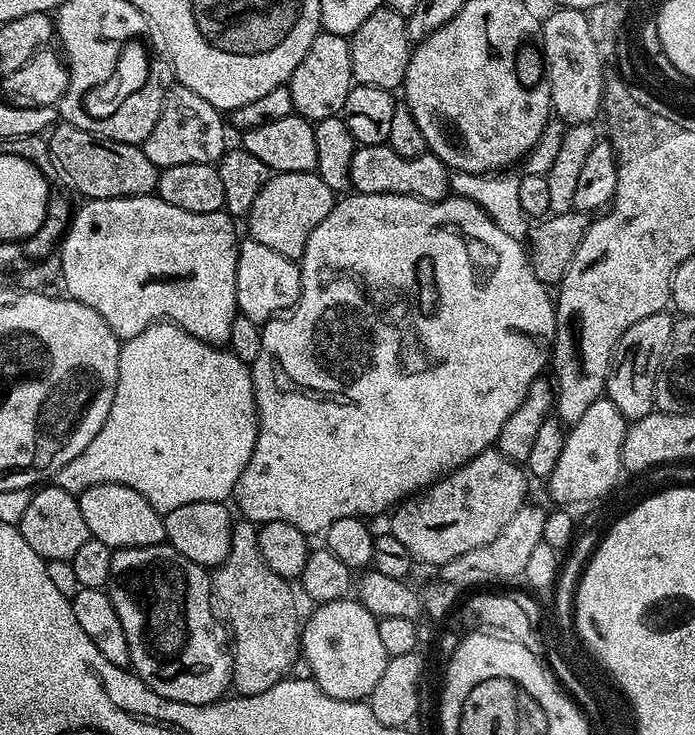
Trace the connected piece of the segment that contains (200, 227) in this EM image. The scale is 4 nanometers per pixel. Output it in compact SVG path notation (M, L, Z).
M153 194L88 200L75 209L72 223L68 225L59 243L60 272L63 291L71 299L90 306L114 330L121 341L142 334L157 322L171 322L182 330L194 334L207 344L227 345L237 318L236 275L238 274L237 221L221 210L210 214L194 214L178 210L170 202Z

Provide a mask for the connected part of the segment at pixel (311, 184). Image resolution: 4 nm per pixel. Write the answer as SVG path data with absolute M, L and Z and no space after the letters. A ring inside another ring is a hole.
M278 172L269 175L266 186L262 186L262 194L254 198L254 206L250 206L248 211L247 235L262 242L262 246L270 246L270 250L278 250L278 254L299 261L314 226L330 214L333 203L332 188L322 182L317 172Z

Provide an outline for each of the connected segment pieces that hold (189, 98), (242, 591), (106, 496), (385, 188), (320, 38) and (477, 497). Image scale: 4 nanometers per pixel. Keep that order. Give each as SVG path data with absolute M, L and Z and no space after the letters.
M173 87L164 98L164 109L160 112L154 130L150 130L150 134L143 142L142 147L146 158L150 158L150 162L154 162L161 170L170 166L182 166L182 162L216 164L226 151L226 143L224 144L226 120L225 117L223 120L220 116L223 116L221 109L210 106L210 102L206 102L206 98L198 98L198 94L194 94L188 88Z
M237 519L230 534L230 554L211 573L212 590L217 601L224 603L224 612L228 615L232 650L232 688L242 696L257 696L279 680L285 679L301 655L300 634L301 617L296 617L296 596L292 593L292 584L283 580L262 558L258 550L258 528L251 520Z
M95 484L79 493L78 499L89 537L106 547L119 550L165 543L163 515L156 512L138 490L130 490L125 484Z
M365 144L357 147L350 162L350 184L359 194L394 194L413 196L426 202L443 200L450 192L450 170L438 157L425 154L418 158L402 158L387 144Z
M323 30L319 32L310 50L306 50L306 58L298 62L298 70L294 70L286 86L290 90L295 115L313 122L340 116L346 106L346 98L354 86L349 37Z
M495 447L488 448L447 476L440 477L435 484L428 485L415 496L403 501L391 513L390 535L398 538L398 542L402 542L402 546L406 546L406 550L410 550L410 554L419 563L421 560L424 564L439 566L450 562L466 554L466 550L478 550L478 546L486 546L486 542L494 542L494 538L502 534L506 522L510 522L510 518L514 518L514 514L518 514L518 510L526 503L524 495L528 492L527 479L529 480L529 477L521 465L503 456Z

